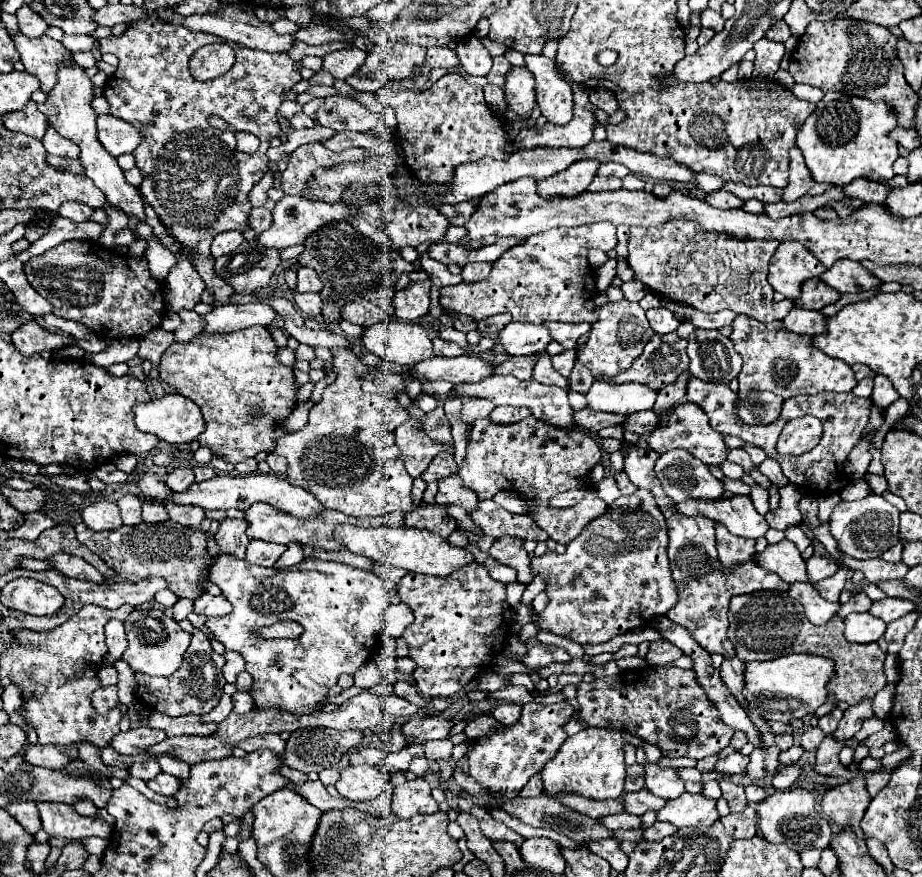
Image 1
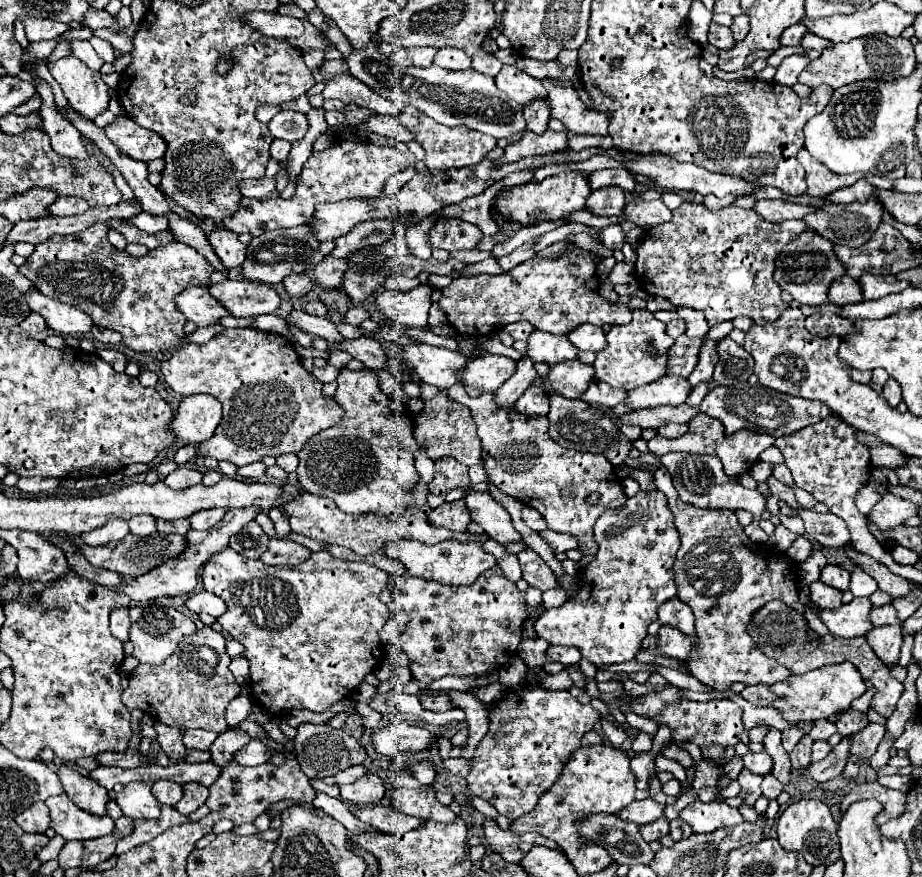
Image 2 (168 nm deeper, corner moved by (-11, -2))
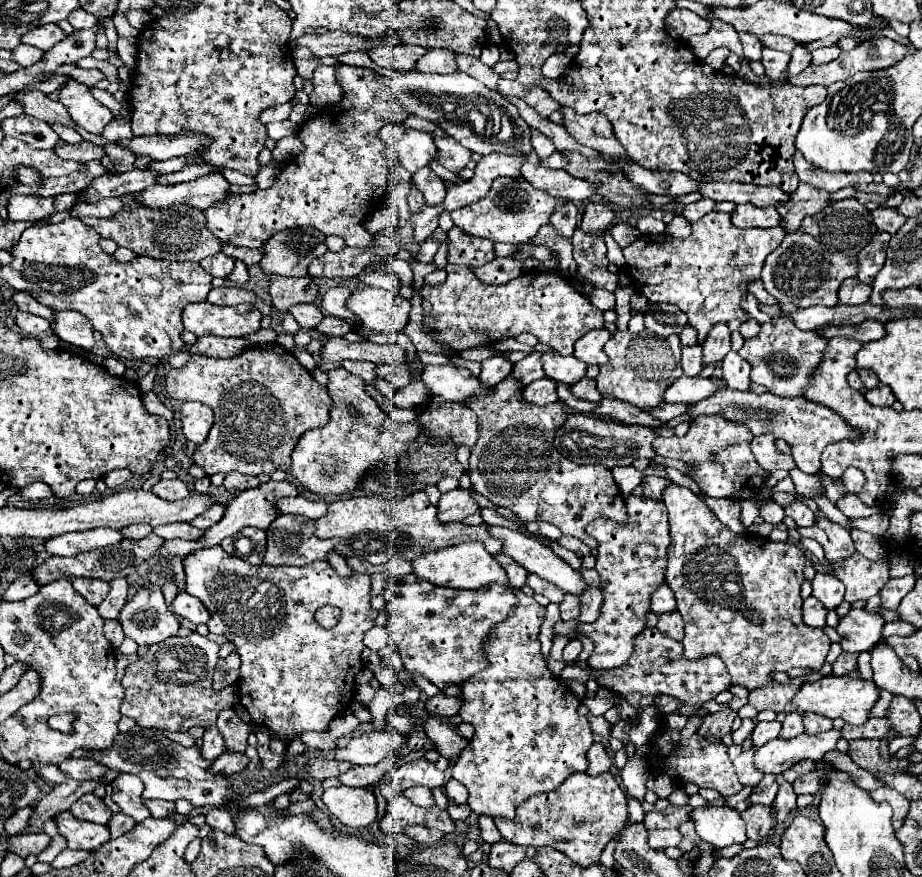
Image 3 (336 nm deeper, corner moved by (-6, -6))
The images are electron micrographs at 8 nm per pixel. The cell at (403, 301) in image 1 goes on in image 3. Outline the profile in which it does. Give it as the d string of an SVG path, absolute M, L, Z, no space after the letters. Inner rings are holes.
M357 288L345 302L345 306L359 318L361 326L373 332L399 332L405 328L411 312L411 304L381 288Z

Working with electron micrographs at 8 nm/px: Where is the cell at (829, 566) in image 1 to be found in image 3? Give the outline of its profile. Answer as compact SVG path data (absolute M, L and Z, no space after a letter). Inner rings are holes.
M817 574L813 578L813 596L827 608L835 610L843 602L843 582L835 580L831 574Z

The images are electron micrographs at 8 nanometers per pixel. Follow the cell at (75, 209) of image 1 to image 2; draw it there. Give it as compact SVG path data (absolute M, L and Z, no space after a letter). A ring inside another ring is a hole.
M66 196L66 198L58 198L52 206L50 212L54 216L78 216L84 214L88 210L88 204L82 198L76 196Z

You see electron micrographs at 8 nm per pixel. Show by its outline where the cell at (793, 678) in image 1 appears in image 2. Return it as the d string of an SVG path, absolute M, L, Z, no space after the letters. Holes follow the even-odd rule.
M842 662L842 664L814 668L800 676L792 674L784 682L772 684L770 690L772 690L772 694L778 696L772 702L772 706L782 714L784 720L788 720L790 724L796 726L796 724L814 722L820 718L828 718L830 714L846 710L854 698L858 698L866 692L866 684L864 684L864 678L860 676L860 672L852 664Z

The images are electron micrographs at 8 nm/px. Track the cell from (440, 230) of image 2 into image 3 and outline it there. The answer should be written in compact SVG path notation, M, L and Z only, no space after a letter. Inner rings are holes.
M459 228L449 232L449 264L465 264L469 268L479 268L495 258L495 244L483 238L473 238Z

